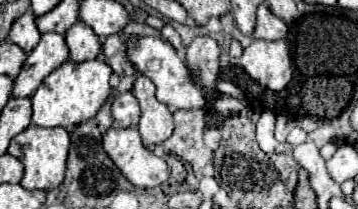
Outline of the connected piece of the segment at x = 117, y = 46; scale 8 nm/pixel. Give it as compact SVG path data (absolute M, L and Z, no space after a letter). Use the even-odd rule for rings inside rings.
M109 35L103 41L103 55L105 55L105 63L113 69L115 75L125 77L135 73L133 65L125 59L125 43L121 41L119 35Z

